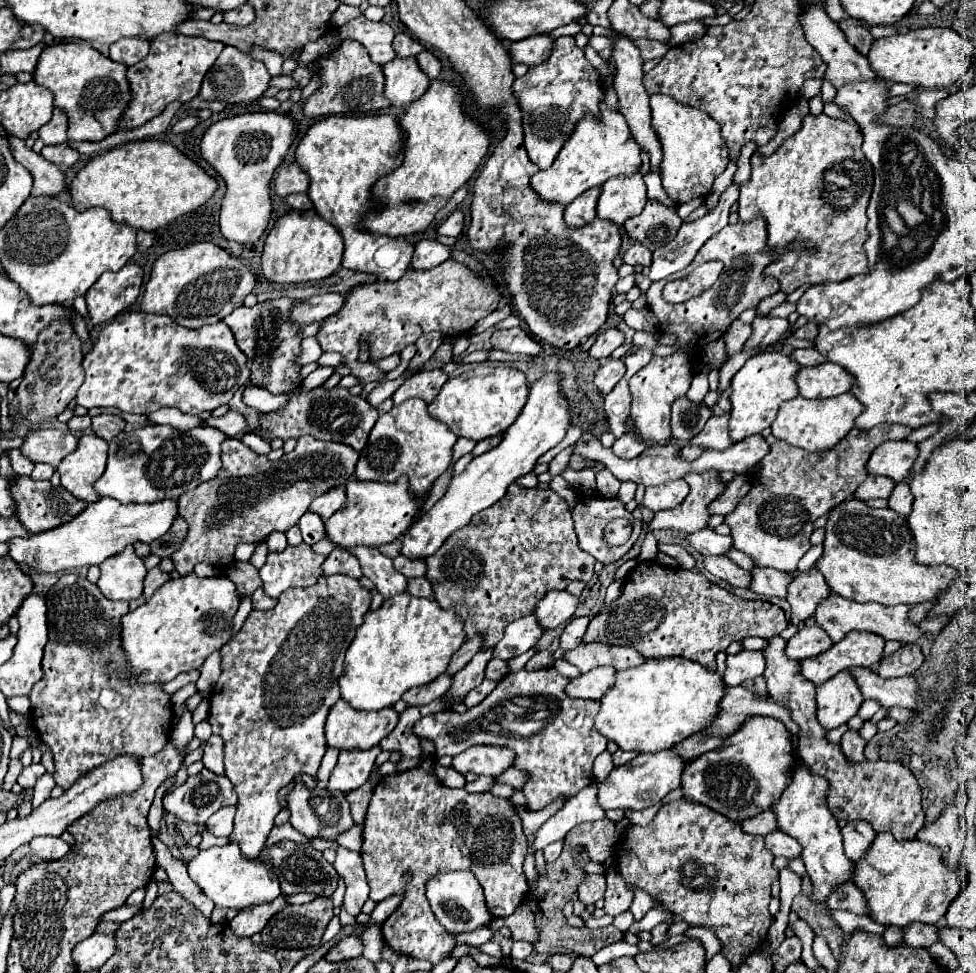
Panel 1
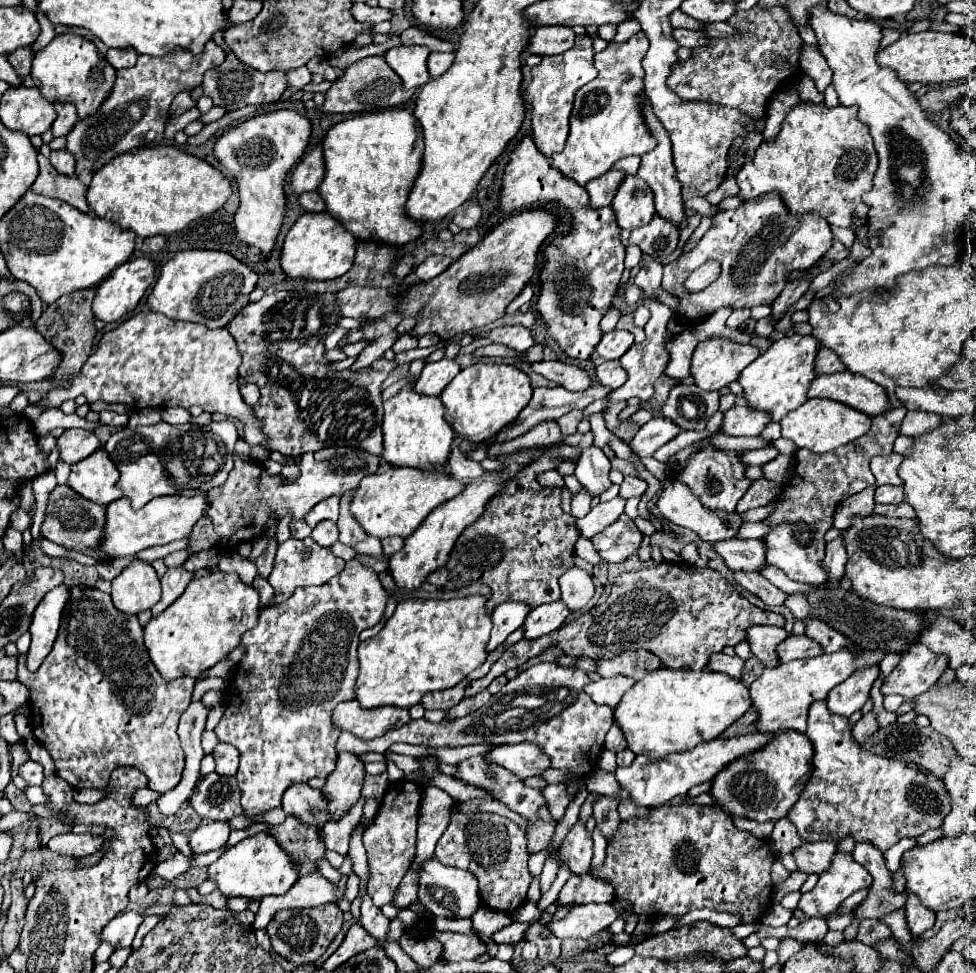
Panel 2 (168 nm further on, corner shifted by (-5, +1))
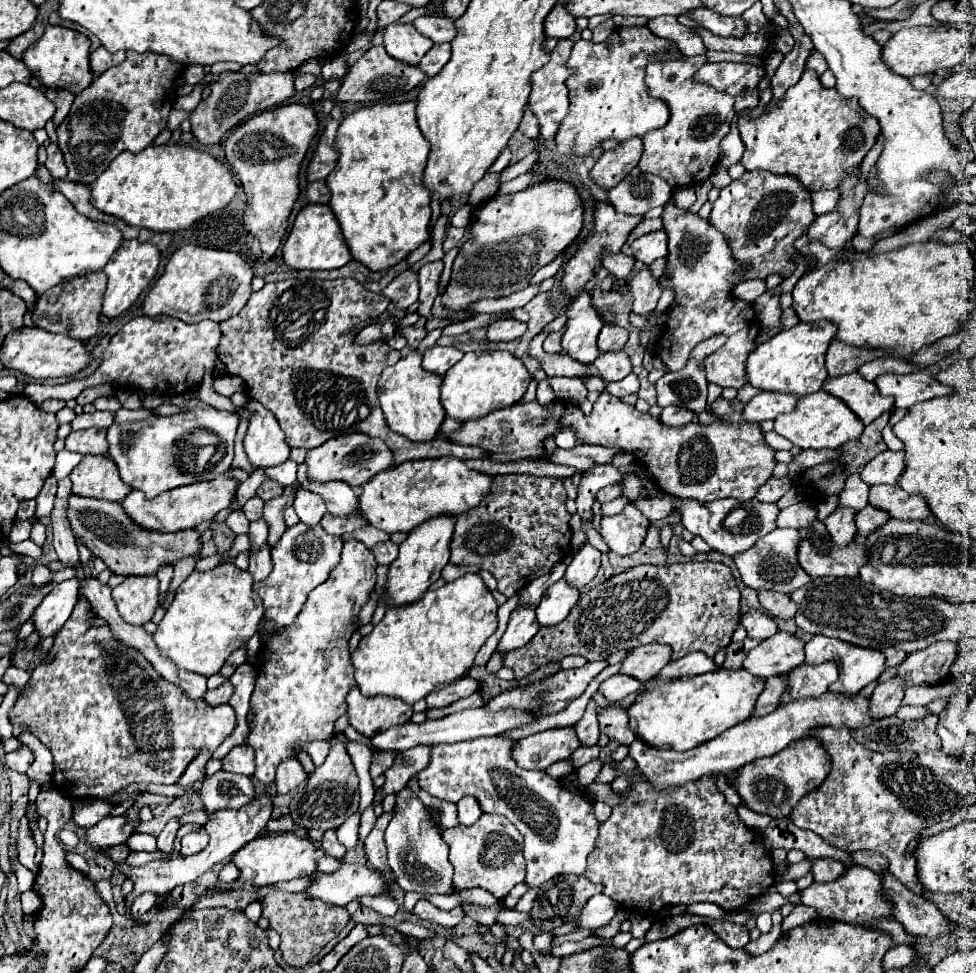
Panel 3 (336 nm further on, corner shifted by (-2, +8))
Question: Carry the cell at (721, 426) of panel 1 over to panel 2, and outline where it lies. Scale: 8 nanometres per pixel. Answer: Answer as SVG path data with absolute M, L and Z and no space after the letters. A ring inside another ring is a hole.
M732 406L724 412L720 432L728 436L760 436L768 422L770 418L764 412L756 412L748 406Z

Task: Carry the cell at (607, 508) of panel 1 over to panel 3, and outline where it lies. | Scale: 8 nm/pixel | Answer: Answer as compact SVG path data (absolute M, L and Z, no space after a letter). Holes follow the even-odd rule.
M629 503L619 515L601 519L601 537L617 555L631 555L641 549L647 535L647 517Z

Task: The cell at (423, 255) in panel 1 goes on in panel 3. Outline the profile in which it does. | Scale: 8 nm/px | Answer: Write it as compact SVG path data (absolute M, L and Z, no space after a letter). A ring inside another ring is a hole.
M433 261L419 269L419 287L421 287L419 315L427 320L425 328L428 332L436 328L443 329L453 321L452 318L444 318L443 321L439 321L431 315L431 305L439 293L441 271L443 271L443 261Z

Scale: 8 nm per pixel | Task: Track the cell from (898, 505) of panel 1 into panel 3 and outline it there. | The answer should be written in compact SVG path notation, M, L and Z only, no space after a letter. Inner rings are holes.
M867 505L865 509L861 509L855 517L855 523L857 523L857 537L863 537L867 539L877 527L885 525L889 521L889 513L877 509L877 507L871 507Z

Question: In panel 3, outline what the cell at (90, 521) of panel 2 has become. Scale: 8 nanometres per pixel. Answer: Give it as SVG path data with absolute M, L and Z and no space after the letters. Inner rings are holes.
M71 495L67 519L71 523L75 537L79 537L95 557L103 559L103 563L115 575L125 575L125 577L155 575L161 565L175 565L183 557L197 557L203 547L201 533L195 529L185 529L177 533L141 531L141 527L137 527L137 523L133 523L133 519L125 515L121 503L113 503L113 501Z

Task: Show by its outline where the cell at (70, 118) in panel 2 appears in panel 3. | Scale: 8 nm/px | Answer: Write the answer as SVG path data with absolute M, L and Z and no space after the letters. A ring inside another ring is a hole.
M47 89L45 95L47 95L47 97L55 103L55 107L57 107L57 111L55 111L55 115L53 115L53 121L55 121L55 125L59 125L59 123L67 117L75 95L69 93L69 91L65 91L65 89Z

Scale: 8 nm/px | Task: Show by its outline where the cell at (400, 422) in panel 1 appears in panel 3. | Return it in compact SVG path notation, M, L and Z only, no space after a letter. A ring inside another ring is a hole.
M413 351L407 357L401 357L395 365L391 365L383 371L379 385L377 385L377 397L379 397L379 403L385 413L389 429L411 441L435 439L435 435L445 419L445 409L439 401L443 377L437 373L425 371L421 367L421 357L423 355L419 351Z

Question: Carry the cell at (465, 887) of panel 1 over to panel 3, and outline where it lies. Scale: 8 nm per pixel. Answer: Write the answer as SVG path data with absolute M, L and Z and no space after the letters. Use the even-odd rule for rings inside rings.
M405 785L395 799L393 817L385 831L385 845L387 845L387 861L399 887L417 893L447 893L453 883L453 867L447 859L449 845L443 843L441 829L431 821L427 807L421 803L417 793Z

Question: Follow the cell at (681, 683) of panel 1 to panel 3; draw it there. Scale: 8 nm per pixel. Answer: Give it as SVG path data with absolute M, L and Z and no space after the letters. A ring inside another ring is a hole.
M723 667L697 677L657 683L653 685L653 691L641 695L637 703L629 707L629 727L641 741L653 747L689 751L709 739L715 739L733 725L747 721L755 711L763 683L765 681L761 677L755 677L745 669L731 671Z

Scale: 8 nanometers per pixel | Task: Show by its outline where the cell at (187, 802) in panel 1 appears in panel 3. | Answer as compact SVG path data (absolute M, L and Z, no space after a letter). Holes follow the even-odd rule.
M219 771L217 775L207 777L199 793L201 793L203 805L209 811L241 809L255 797L255 789L249 777L227 773L227 771Z

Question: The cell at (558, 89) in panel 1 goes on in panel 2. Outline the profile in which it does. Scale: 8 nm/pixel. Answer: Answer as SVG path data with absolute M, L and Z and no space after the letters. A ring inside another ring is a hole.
M588 34L576 36L576 42L570 50L558 56L544 56L538 66L532 68L532 82L526 86L526 94L532 100L532 130L534 144L544 156L552 156L564 150L568 138L568 118L574 106L574 94L584 84L592 82L598 76L594 66L594 50Z

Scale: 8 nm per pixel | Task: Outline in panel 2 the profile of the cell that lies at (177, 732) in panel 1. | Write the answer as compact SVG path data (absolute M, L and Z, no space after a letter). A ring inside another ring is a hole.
M144 788L144 790L138 790L138 792L134 794L132 802L134 802L136 806L148 806L150 802L156 802L156 800L154 800L156 796L158 796L158 792L156 792L156 790L150 790L150 788Z

